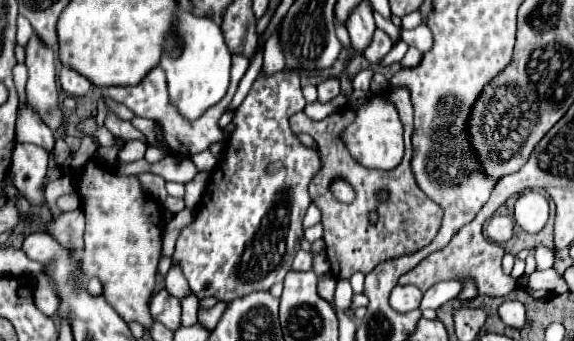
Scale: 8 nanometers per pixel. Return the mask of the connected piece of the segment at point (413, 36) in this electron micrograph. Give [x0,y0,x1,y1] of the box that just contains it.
[402,22,434,52]

